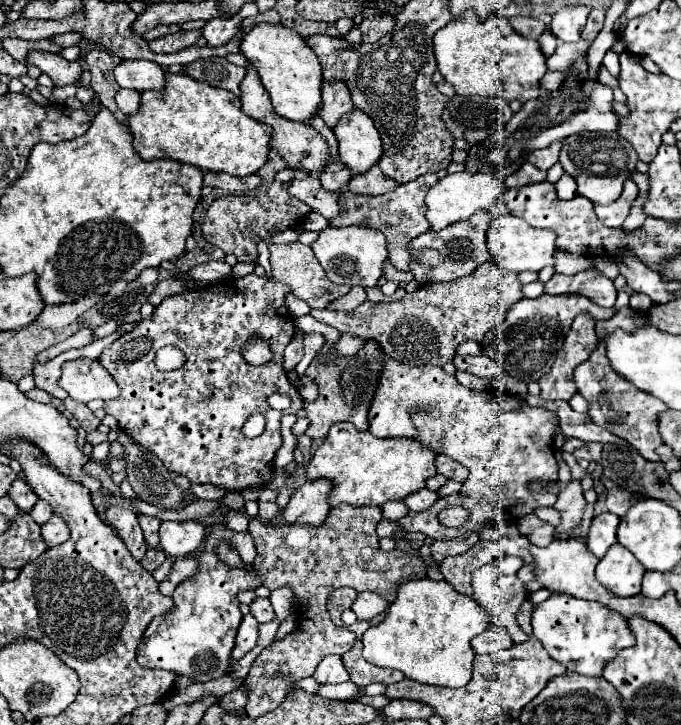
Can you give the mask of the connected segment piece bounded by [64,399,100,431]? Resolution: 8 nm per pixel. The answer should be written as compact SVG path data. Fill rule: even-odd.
M64 399L64 407L74 415L74 419L78 419L78 423L86 429L86 431L94 431L100 427L100 419L82 403L76 403L74 399Z

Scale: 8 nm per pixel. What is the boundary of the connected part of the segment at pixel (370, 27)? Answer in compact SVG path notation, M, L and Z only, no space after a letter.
M384 15L380 19L364 19L360 23L360 31L362 31L362 41L364 43L376 43L380 37L384 37L388 31L392 31L394 27L394 19L390 15Z

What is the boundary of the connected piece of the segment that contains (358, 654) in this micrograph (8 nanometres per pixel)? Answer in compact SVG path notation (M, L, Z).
M356 621L354 625L350 625L348 629L356 633L356 643L354 647L342 655L344 665L350 673L350 681L354 681L358 687L366 687L374 681L382 681L382 683L396 683L398 681L398 673L392 669L382 669L376 667L372 663L368 663L362 657L362 635L364 631L370 627L370 621Z

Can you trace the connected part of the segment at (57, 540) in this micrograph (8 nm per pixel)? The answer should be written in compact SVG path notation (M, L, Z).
M52 515L44 525L42 525L42 539L48 547L56 547L64 543L70 537L70 529L66 527L64 519Z

